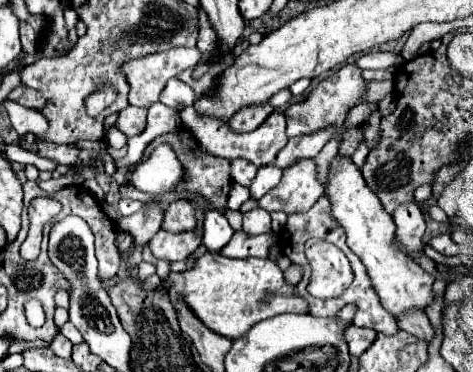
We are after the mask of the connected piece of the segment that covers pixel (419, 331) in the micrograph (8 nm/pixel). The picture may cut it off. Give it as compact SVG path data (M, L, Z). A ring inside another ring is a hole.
M407 310L407 314L395 316L395 320L399 320L401 330L407 330L421 340L429 342L433 338L433 326L429 324L427 314L423 310Z

